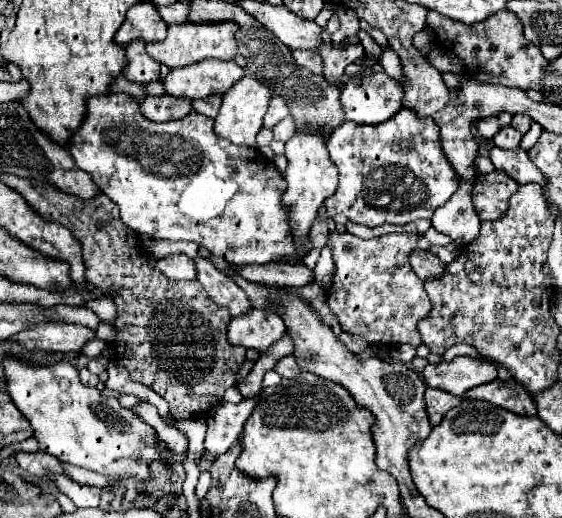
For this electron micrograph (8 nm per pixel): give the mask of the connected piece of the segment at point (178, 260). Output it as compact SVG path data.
M179 254L179 256L167 256L157 262L157 268L169 278L169 280L195 280L197 278L197 264L193 258Z

